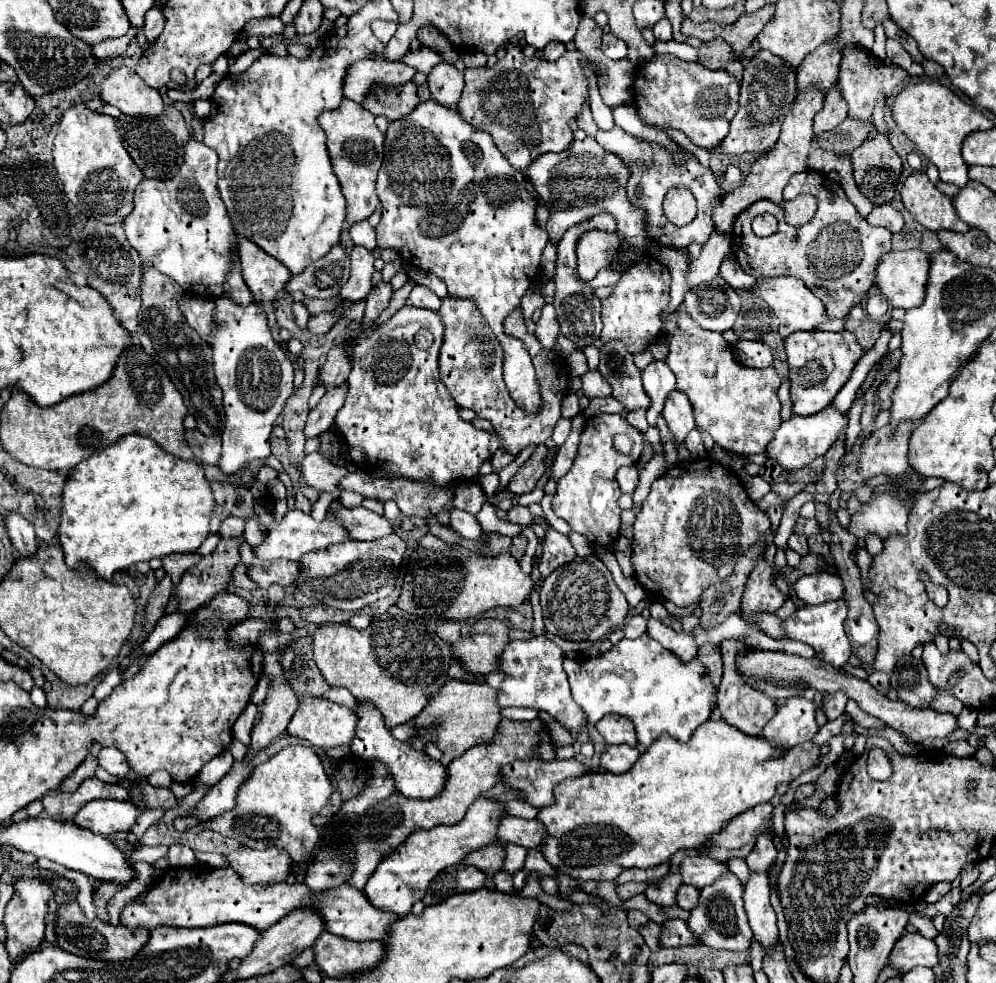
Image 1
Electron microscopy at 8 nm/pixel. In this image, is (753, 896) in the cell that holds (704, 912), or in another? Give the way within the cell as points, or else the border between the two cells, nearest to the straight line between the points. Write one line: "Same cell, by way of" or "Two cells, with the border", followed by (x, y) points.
Two cells, with the border (743, 883), (744, 891), (742, 894), (742, 898), (751, 929), (753, 930), (753, 937)

